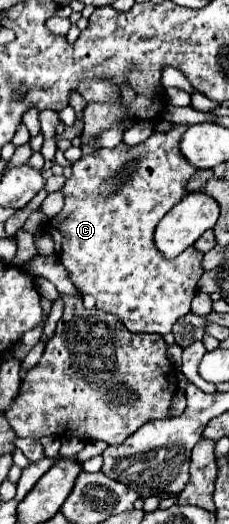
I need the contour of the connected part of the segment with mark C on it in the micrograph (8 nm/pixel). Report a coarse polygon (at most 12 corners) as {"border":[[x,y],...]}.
{"border":[[187,125],[83,155],[45,225],[71,283],[129,331],[189,313],[203,253],[157,223]]}

